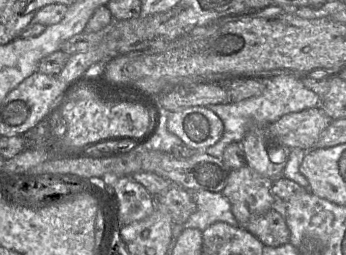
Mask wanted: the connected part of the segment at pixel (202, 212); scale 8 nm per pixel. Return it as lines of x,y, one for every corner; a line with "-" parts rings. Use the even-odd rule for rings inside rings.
196,190
191,192
196,203
196,211
183,223
183,230
196,228
204,231
215,222
225,222
239,227
236,217
232,213
231,205
222,192

